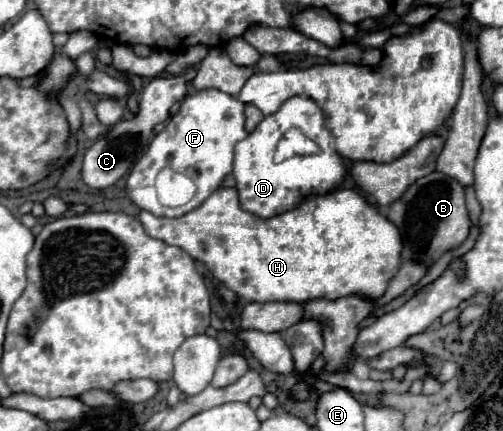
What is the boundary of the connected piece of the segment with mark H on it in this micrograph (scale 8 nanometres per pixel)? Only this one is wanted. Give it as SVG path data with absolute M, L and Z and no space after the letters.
M218 188L200 208L180 218L158 218L142 210L138 220L152 238L178 246L192 258L204 262L218 282L248 302L282 300L304 304L314 298L334 300L350 294L376 298L384 294L388 280L400 266L400 232L354 190L334 190L324 196L306 196L294 210L278 214L266 220L266 224L264 218L240 208L236 188Z

